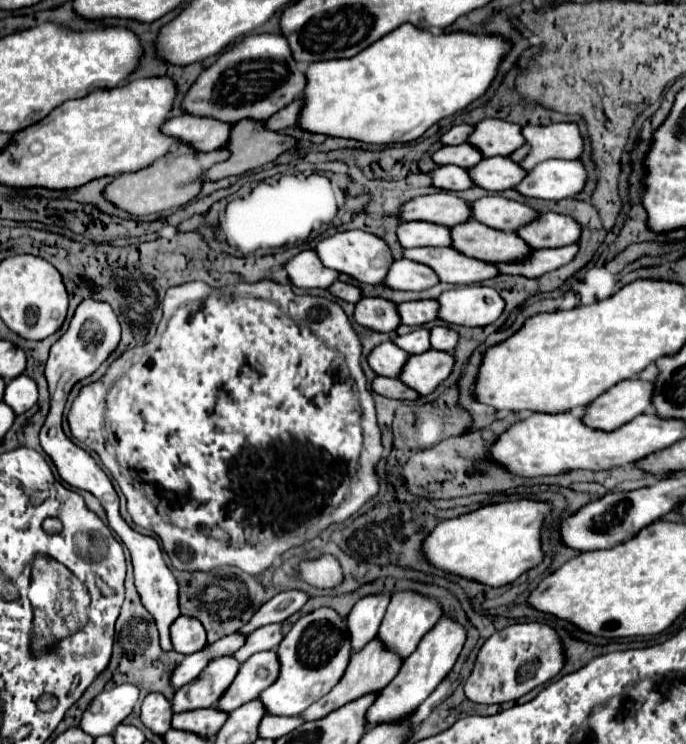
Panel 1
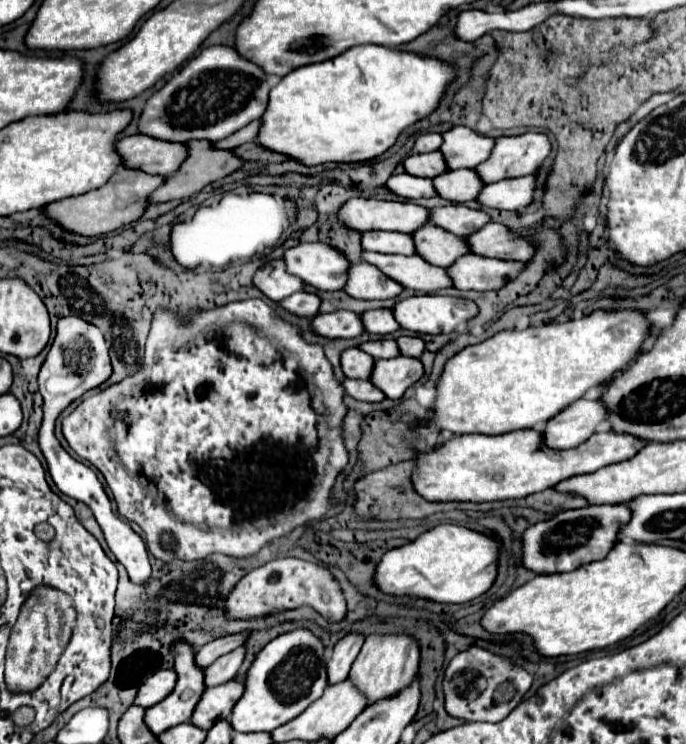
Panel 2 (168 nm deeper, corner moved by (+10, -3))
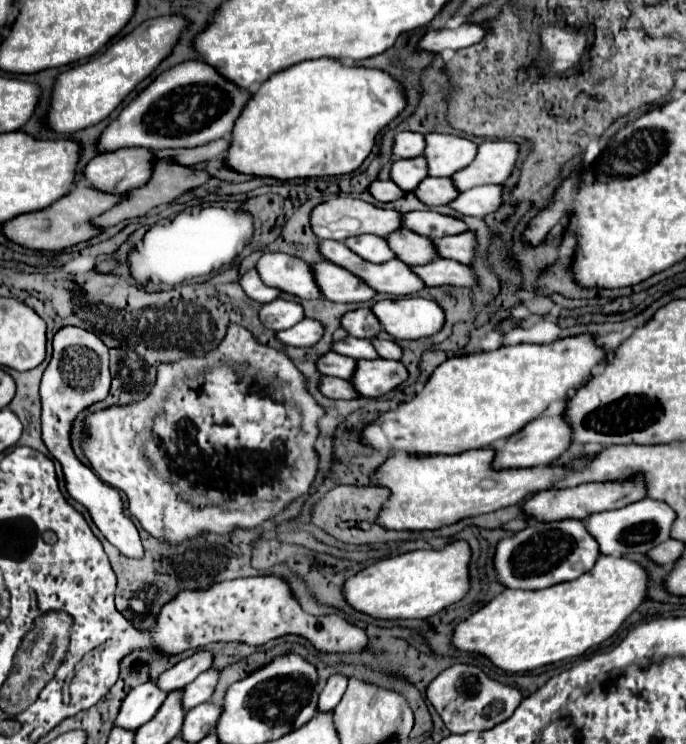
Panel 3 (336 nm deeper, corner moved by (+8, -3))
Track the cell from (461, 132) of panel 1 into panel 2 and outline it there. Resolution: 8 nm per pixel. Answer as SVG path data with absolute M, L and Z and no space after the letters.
M422 134L414 140L414 152L434 152L442 144L440 134Z

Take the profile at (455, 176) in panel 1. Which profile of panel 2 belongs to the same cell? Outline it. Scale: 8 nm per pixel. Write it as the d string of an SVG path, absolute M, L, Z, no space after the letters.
M400 174L400 176L390 176L384 186L400 198L414 200L414 198L432 198L434 196L434 186L432 186L430 178L416 178L410 174Z

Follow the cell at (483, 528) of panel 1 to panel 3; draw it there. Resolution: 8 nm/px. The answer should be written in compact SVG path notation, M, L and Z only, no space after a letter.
M452 540L438 550L412 550L378 560L348 578L344 596L348 604L374 618L430 618L450 604L460 602L472 586L468 564L472 558L466 540Z

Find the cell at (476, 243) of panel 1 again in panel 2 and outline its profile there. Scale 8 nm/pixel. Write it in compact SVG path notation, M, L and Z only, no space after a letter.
M426 224L412 234L416 254L426 258L432 266L450 266L456 258L468 254L464 238L458 238L438 226Z

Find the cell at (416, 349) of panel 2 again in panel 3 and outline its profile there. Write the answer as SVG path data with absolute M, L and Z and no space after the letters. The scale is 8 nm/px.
M372 338L372 344L376 346L380 358L390 358L390 360L400 360L404 350L394 342L394 340L378 340L378 338Z

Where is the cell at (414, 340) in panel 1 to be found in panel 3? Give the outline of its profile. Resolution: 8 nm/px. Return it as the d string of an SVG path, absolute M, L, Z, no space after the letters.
M346 338L342 342L334 342L332 350L344 356L352 356L356 360L362 358L378 358L378 352L374 350L374 344L370 340L360 340L360 338Z

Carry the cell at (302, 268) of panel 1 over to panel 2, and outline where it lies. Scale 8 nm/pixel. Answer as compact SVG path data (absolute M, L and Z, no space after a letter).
M268 260L262 268L256 270L252 282L272 302L280 302L286 296L304 290L302 280L296 276L290 276L282 260Z

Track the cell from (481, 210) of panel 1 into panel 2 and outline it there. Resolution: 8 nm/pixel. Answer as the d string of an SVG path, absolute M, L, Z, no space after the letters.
M448 204L444 208L432 208L428 222L460 238L466 238L490 222L490 218L482 210L470 210L464 204Z

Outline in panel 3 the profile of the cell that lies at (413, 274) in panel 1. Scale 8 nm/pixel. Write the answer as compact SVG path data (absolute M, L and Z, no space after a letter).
M320 262L312 268L316 268L316 282L322 296L332 302L366 302L378 294L362 278L332 262Z

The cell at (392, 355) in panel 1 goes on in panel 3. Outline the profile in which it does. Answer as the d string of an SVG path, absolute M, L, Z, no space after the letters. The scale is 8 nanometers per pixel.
M328 352L320 358L318 370L326 376L336 376L342 380L350 380L352 374L356 372L356 360L350 356L342 356L336 352Z

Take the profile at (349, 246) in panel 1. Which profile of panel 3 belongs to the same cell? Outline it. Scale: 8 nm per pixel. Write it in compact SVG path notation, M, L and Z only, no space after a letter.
M284 252L264 254L258 260L256 270L260 272L260 278L264 284L276 286L282 292L290 292L304 300L322 298L320 286L316 284L314 270L302 258L296 258Z

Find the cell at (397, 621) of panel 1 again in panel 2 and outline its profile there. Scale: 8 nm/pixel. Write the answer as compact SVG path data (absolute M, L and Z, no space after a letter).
M368 636L358 658L352 664L348 680L366 696L366 706L372 706L374 702L392 698L394 694L400 694L406 686L410 686L418 672L418 660L420 646L410 636Z

